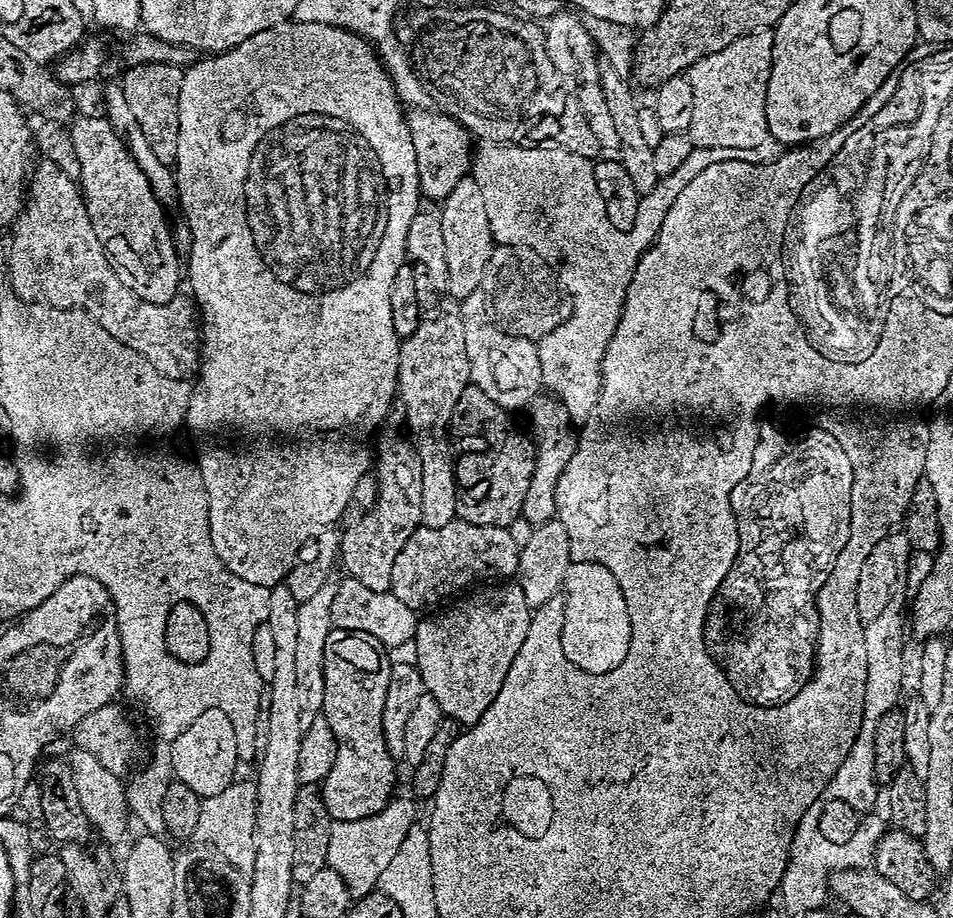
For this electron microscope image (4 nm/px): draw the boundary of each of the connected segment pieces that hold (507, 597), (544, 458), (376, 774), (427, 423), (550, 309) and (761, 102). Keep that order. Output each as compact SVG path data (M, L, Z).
M496 582L491 586L481 587L481 592L473 591L473 596L465 595L464 604L456 604L445 612L436 612L432 620L423 621L422 667L420 673L427 685L426 692L445 709L449 717L454 718L461 726L476 724L486 710L490 710L490 702L498 698L498 690L502 690L502 682L510 671L510 662L522 650L522 642L526 642L526 630L530 630L530 618L534 609L526 602L526 594L522 594L519 582L512 588L503 588L503 583Z
M541 394L528 405L526 415L532 419L531 435L536 446L536 466L534 478L530 478L528 493L523 502L521 515L528 520L529 525L544 524L556 516L556 487L558 478L562 478L562 470L576 453L578 428L572 419L570 410L551 394Z
M333 628L330 638L326 638L326 698L322 715L326 722L330 722L330 730L334 730L338 754L334 758L334 766L330 766L330 774L326 774L322 781L319 794L333 821L370 818L370 814L378 814L378 810L386 807L394 796L392 787L396 784L398 760L390 754L382 734L382 708L386 706L386 686L390 686L393 665L388 651L378 638L374 638L374 634L365 632Z
M458 314L436 316L433 320L421 319L414 334L403 337L400 345L400 365L398 366L398 400L404 403L408 415L411 439L422 458L422 524L426 528L441 528L446 522L457 519L458 489L456 486L456 465L454 445L450 439L452 415L458 406L458 398L470 387L472 367L466 352L466 326Z
M496 244L493 247L486 277L486 291L490 297L490 307L495 319L515 336L525 336L528 340L539 342L546 334L550 334L550 330L558 330L558 326L562 326L562 322L570 318L573 301L568 292L566 294L560 289L561 277L558 272L556 277L556 272L551 266L553 267L547 255L530 246Z
M771 31L755 32L746 34L738 38L738 42L730 42L726 50L718 50L718 54L710 54L706 59L701 60L698 68L704 71L704 81L698 84L698 115L694 121L695 140L701 148L730 148L739 150L739 148L760 148L768 140L768 83L772 80L772 63L778 60L778 40L772 37Z

